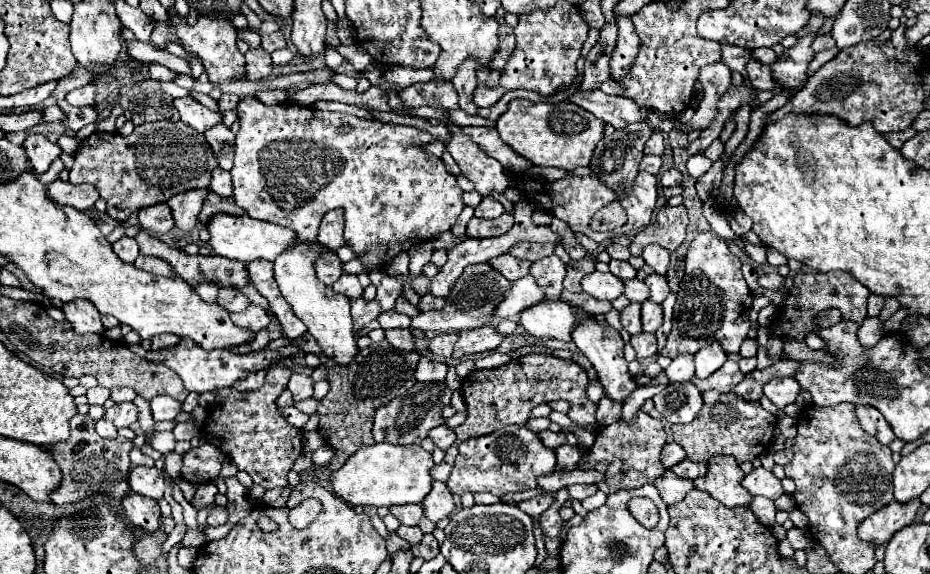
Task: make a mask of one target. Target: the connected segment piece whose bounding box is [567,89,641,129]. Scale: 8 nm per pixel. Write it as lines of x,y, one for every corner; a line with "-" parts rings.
601,89
593,91
575,91
573,95
567,97
567,101
591,111
595,117
603,119
605,123
613,125
615,129
623,129
629,123
641,121
641,113
635,101
627,97
617,97
617,95
607,95

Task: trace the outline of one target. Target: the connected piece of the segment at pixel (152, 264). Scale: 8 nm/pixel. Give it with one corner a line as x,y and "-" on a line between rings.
139,255
133,263
135,267
139,267
141,271
147,271
147,273
153,273
153,275
173,275
171,273
171,267
163,261
163,259
157,259
157,257
145,257
145,255

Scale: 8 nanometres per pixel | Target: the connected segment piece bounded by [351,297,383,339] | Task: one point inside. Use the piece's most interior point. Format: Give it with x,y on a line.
363,312

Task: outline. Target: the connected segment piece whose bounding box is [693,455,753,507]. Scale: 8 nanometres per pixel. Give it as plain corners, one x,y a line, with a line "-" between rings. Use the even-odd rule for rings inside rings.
713,455
709,459
707,473
695,479
695,489
709,493
725,507
741,507
751,503
751,495
741,487
745,473
729,455

